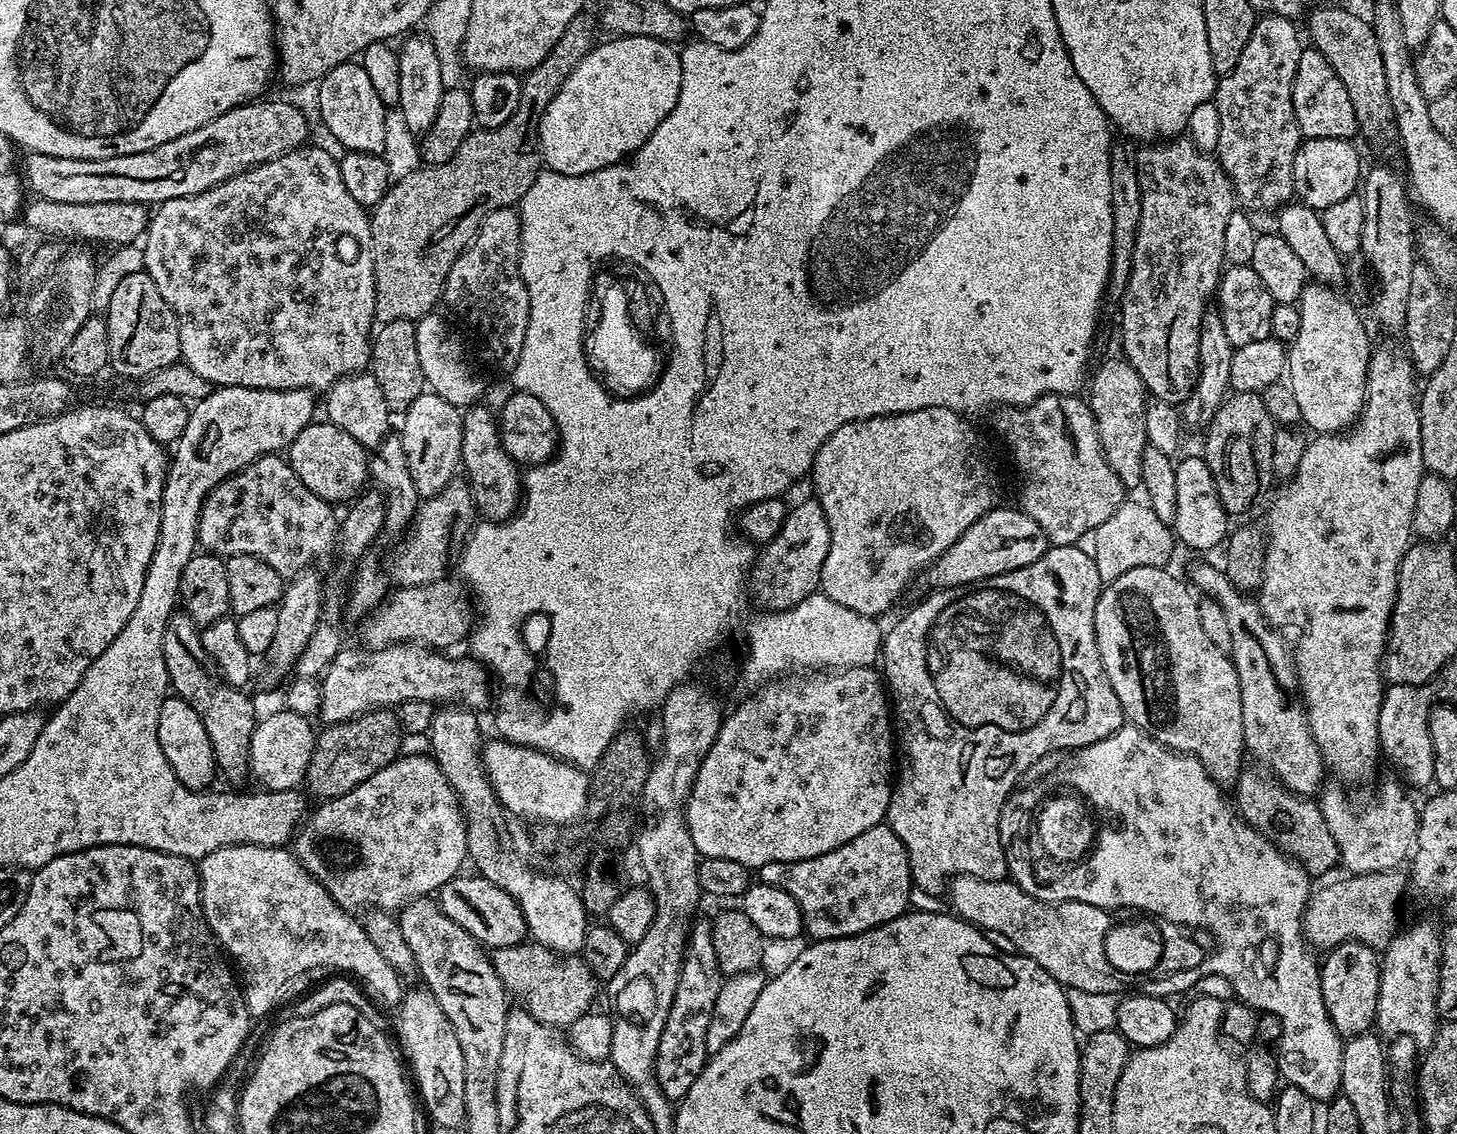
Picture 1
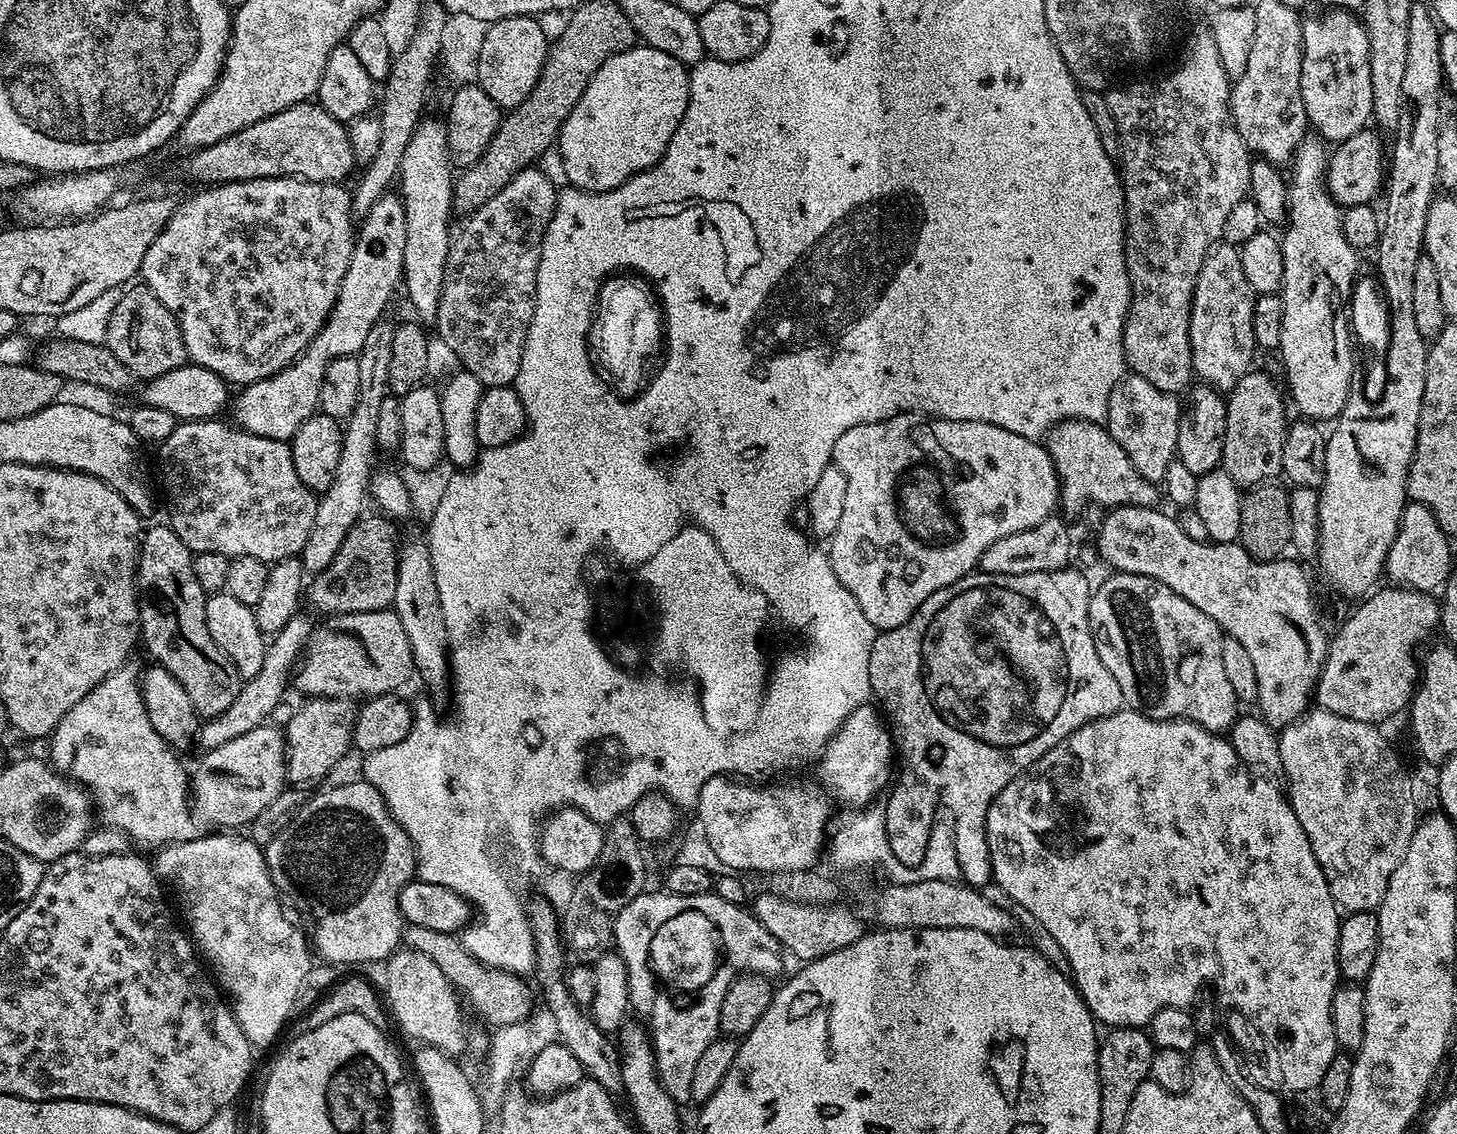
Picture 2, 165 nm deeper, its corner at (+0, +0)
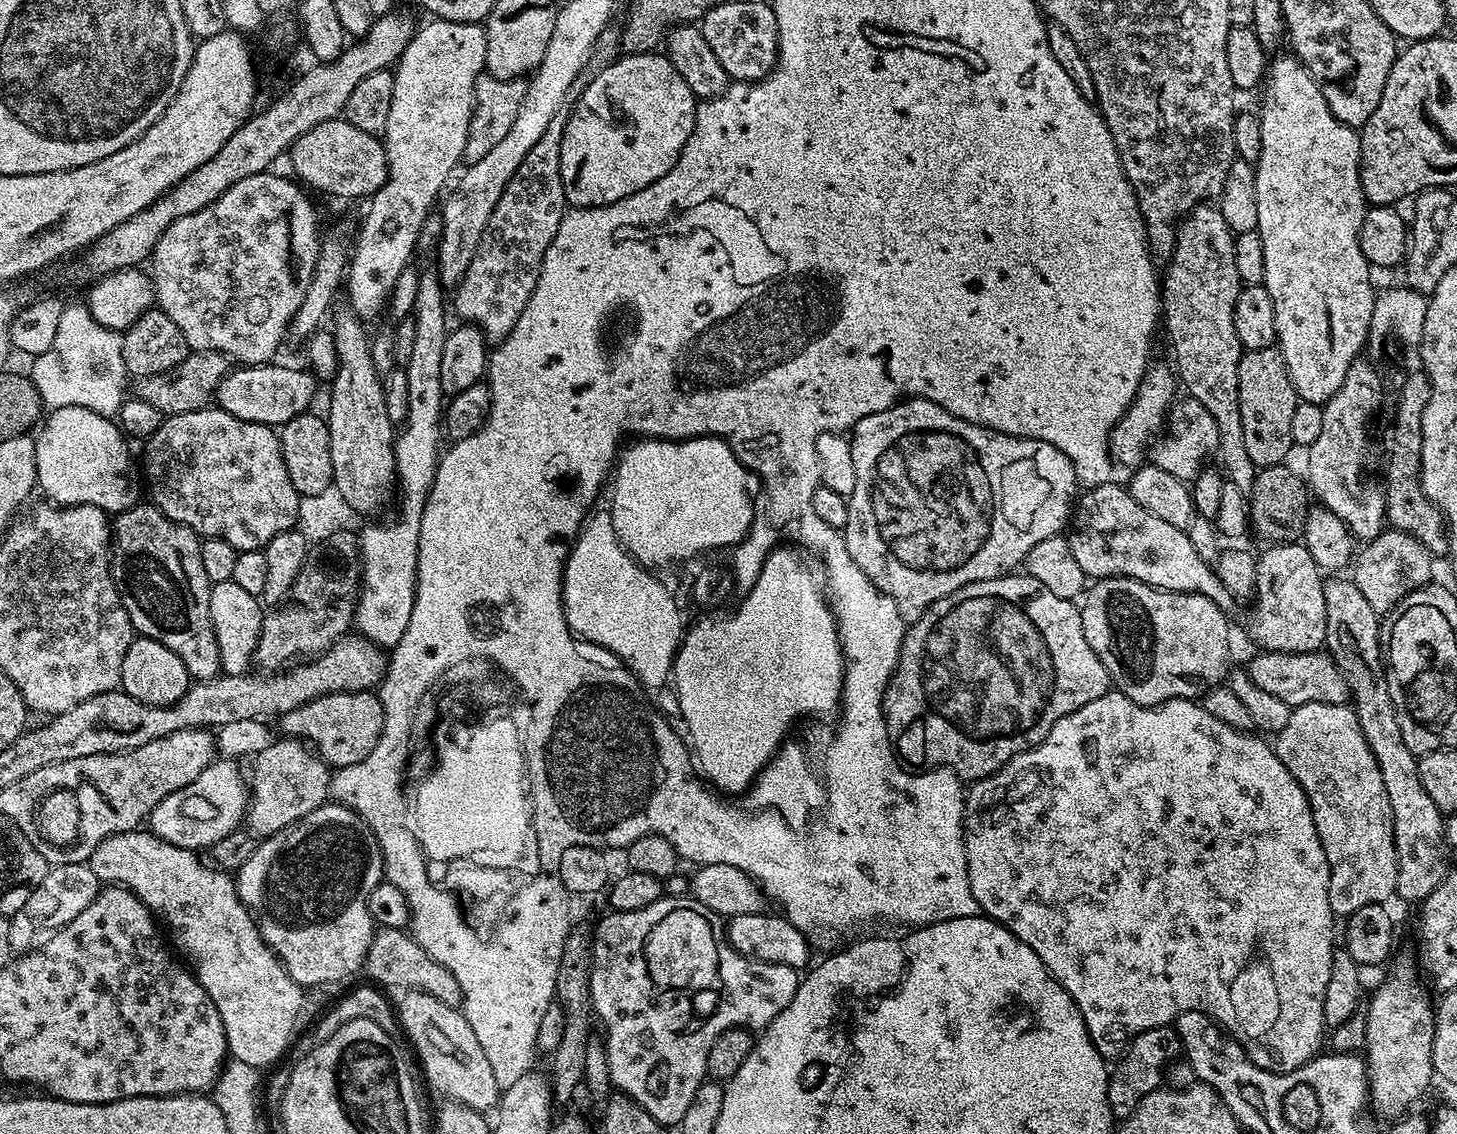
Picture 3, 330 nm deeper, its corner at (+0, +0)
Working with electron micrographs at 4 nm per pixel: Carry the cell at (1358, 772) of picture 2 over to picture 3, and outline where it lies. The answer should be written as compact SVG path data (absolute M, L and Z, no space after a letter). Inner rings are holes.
M1310 702L1292 709L1286 726L1275 737L1274 747L1282 766L1294 774L1298 786L1306 794L1310 802L1310 810L1314 814L1314 826L1318 830L1318 838L1322 842L1322 850L1326 850L1326 862L1330 866L1330 906L1337 917L1347 918L1353 916L1362 906L1371 904L1384 904L1388 899L1396 896L1396 879L1398 878L1398 866L1396 865L1396 847L1394 846L1394 826L1392 825L1392 811L1390 810L1390 798L1386 798L1386 786L1382 783L1382 770L1378 770L1378 762L1362 734L1362 726L1358 726L1355 708L1348 704L1327 704L1326 702Z

